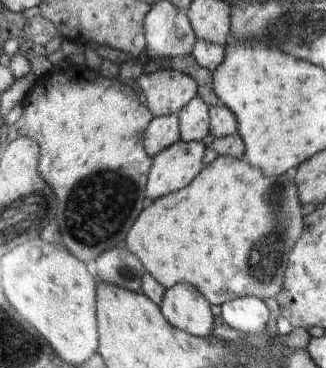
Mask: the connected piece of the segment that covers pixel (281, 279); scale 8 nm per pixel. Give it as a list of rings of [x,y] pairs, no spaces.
[[[221,156],[214,162],[204,167],[204,172],[200,171],[200,180],[196,180],[196,184],[188,184],[188,188],[184,188],[182,192],[172,192],[160,200],[154,200],[150,206],[144,208],[144,216],[140,216],[140,220],[136,220],[136,224],[130,228],[128,236],[126,236],[126,248],[140,256],[140,260],[144,260],[144,268],[148,268],[148,272],[152,276],[156,276],[156,280],[160,280],[165,288],[174,287],[178,282],[190,282],[196,284],[196,288],[200,288],[200,292],[212,304],[226,303],[236,297],[258,297],[263,301],[266,298],[275,298],[283,290],[285,282],[285,270],[288,266],[288,255],[290,250],[294,248],[296,240],[302,234],[302,208],[298,195],[298,188],[294,184],[292,178],[288,178],[286,173],[280,176],[268,176],[261,168],[251,165],[244,158],[234,159],[231,156]]]

